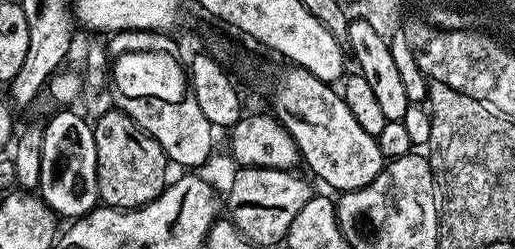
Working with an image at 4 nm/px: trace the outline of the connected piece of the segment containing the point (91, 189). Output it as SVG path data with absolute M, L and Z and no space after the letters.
M60 110L52 121L44 124L42 142L42 174L38 195L57 217L79 218L97 207L100 191L96 185L96 147L92 124L84 121L76 110Z

